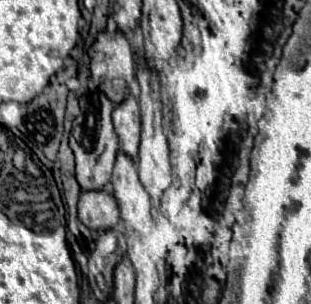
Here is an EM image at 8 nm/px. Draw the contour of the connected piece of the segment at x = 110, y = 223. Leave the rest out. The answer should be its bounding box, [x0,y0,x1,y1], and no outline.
[79,189,119,229]

